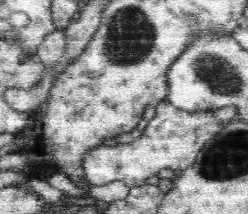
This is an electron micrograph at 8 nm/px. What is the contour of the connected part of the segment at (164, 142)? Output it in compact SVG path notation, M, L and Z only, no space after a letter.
M162 99L155 106L156 114L143 130L143 135L134 142L115 146L101 145L92 148L82 160L82 169L87 181L94 186L102 186L114 180L122 180L134 188L146 185L148 178L158 175L160 170L186 170L194 164L197 154L204 144L222 132L221 121L214 117L214 110L190 112L174 106L168 99Z

